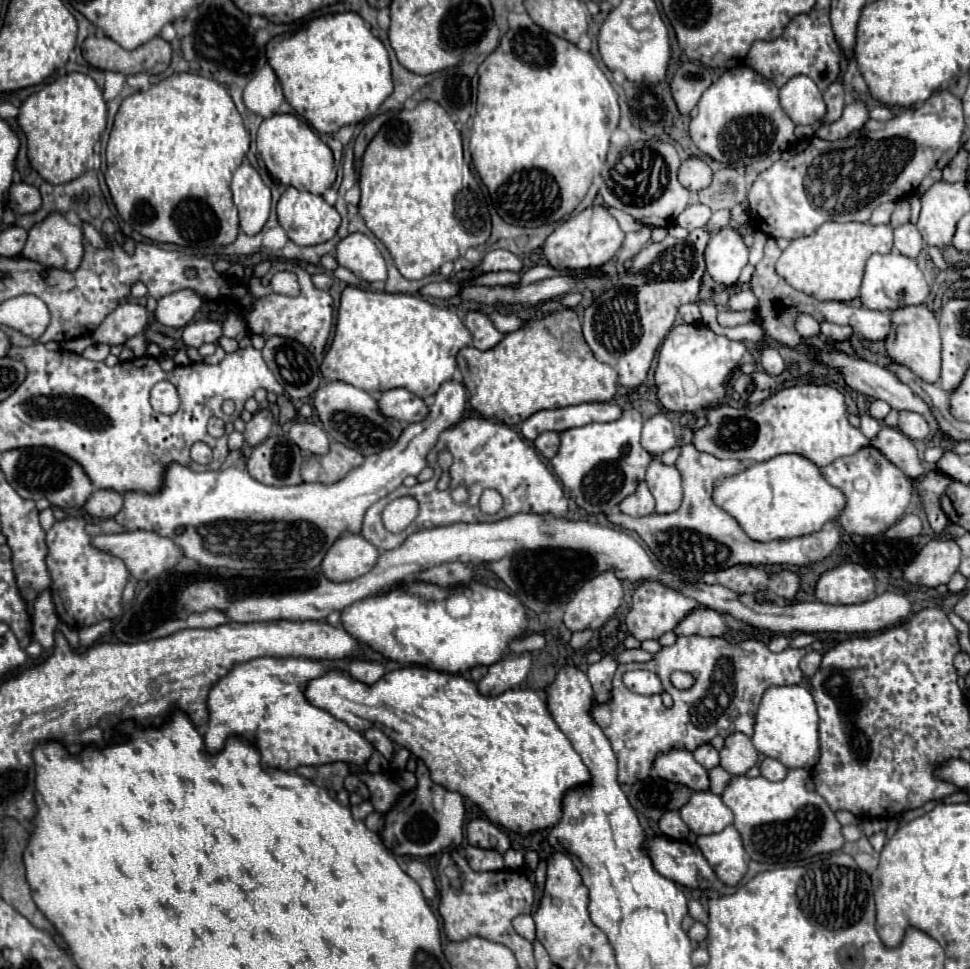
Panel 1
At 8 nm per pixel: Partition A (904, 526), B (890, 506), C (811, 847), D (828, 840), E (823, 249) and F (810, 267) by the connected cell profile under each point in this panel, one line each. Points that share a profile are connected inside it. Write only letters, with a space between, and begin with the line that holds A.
A
B
C D
E F

